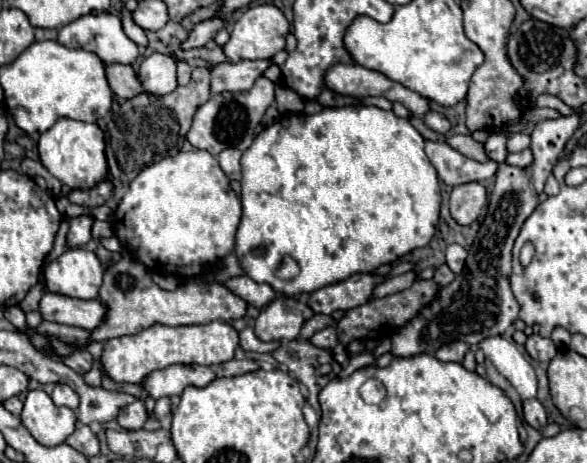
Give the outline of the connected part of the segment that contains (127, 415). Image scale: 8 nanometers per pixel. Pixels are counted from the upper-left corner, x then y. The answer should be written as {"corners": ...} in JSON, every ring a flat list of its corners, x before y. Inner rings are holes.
{"corners":[[139,399,133,401,131,405,123,407,117,415,117,423,123,429,141,429,145,421,147,421,147,411,145,411,143,401,139,401]]}

